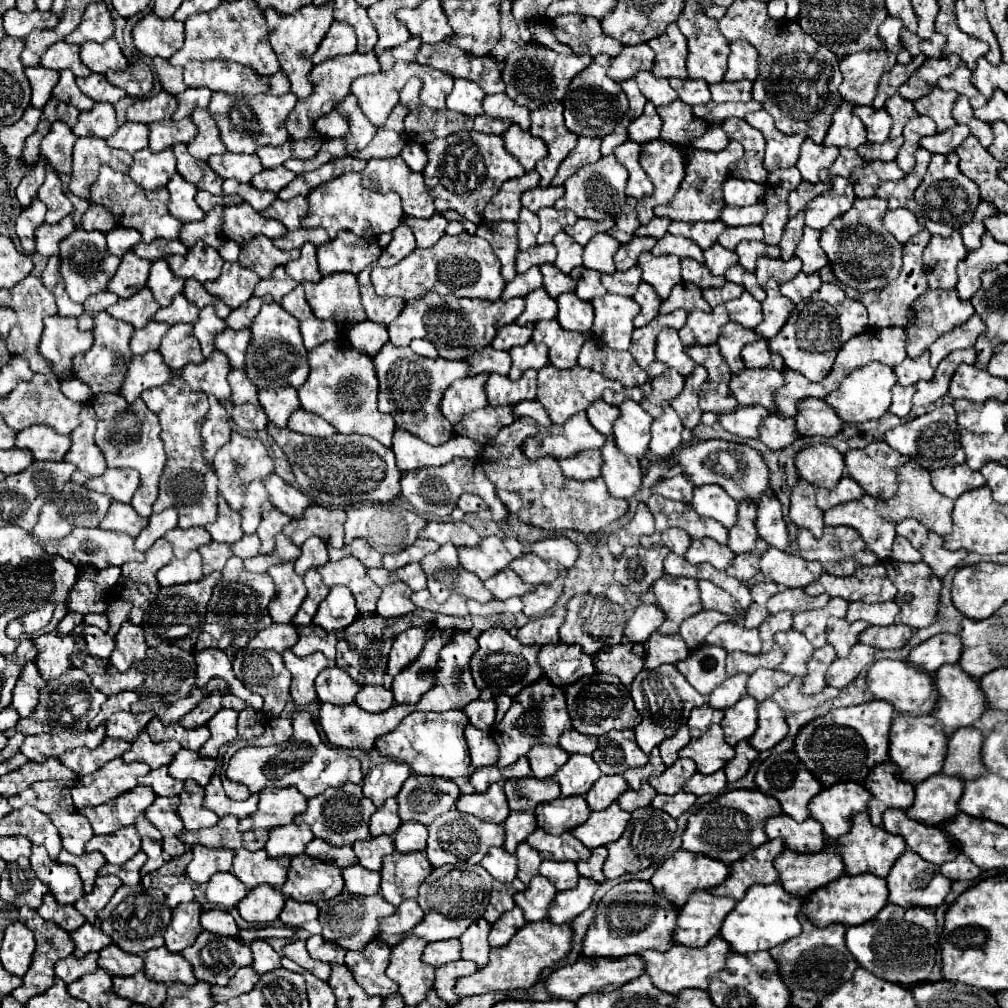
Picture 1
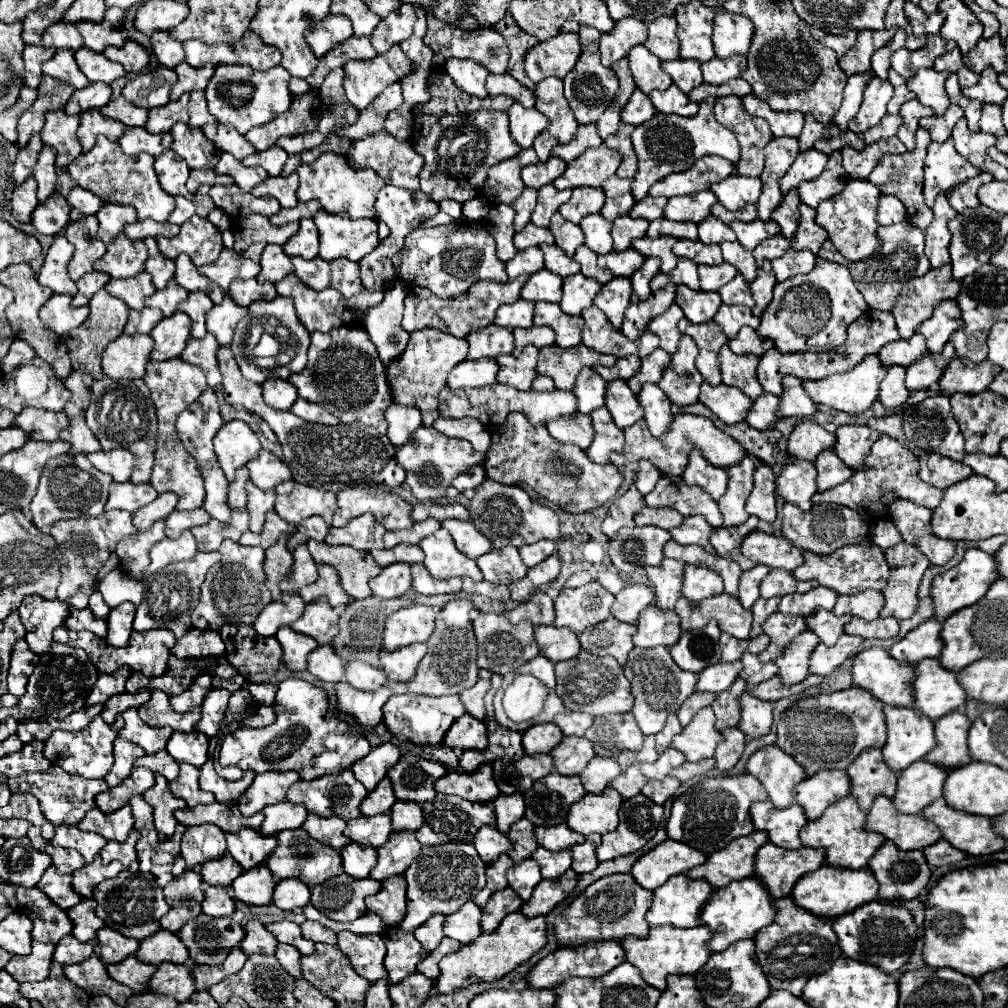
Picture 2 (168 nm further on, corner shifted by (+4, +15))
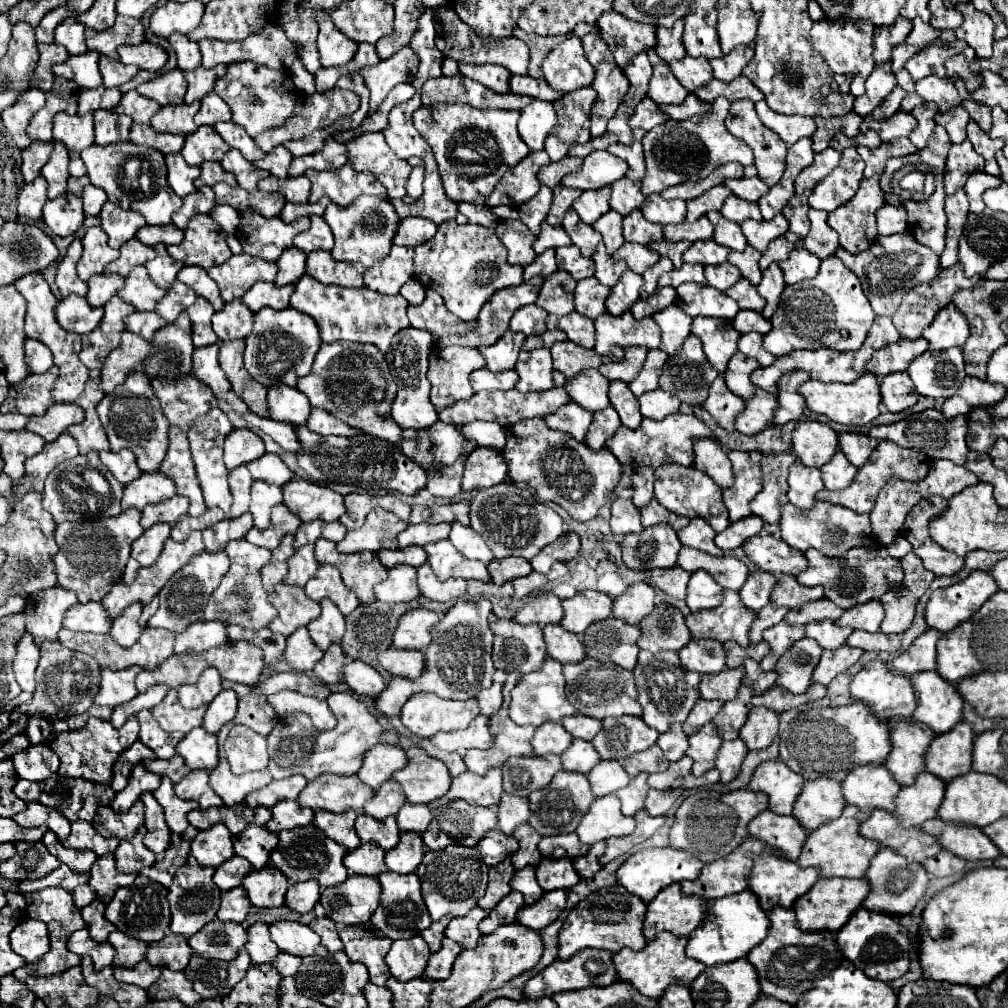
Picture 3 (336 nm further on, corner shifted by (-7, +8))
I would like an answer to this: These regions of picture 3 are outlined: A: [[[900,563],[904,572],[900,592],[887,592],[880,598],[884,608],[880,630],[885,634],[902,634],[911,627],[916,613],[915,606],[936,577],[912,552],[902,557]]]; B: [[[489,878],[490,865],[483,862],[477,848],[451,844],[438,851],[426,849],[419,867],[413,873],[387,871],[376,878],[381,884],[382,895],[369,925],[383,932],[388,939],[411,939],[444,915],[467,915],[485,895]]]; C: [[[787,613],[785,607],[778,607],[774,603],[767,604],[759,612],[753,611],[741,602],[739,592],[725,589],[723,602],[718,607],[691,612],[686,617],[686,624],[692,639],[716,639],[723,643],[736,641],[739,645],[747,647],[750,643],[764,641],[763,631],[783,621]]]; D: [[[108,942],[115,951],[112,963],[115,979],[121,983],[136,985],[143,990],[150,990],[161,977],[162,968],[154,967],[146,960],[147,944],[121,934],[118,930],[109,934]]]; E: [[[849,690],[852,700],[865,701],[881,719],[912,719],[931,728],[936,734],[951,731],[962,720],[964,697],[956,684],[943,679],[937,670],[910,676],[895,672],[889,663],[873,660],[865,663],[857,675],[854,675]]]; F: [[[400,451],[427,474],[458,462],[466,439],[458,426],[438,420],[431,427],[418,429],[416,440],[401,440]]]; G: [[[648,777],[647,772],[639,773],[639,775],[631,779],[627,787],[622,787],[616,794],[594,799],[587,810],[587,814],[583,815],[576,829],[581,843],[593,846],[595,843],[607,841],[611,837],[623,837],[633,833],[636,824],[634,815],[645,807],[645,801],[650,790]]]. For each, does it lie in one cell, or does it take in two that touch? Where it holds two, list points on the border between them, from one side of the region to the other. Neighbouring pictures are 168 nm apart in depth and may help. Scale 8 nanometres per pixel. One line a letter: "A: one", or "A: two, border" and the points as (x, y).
A: one
B: two, border (414, 871), (420, 882), (422, 901), (432, 921)
C: two, border (756, 612), (748, 634), (750, 642)
D: two, border (145, 960), (141, 960), (130, 968), (114, 966)
E: two, border (910, 676), (916, 700), (912, 718)
F: one
G: two, border (616, 793), (620, 810), (624, 814), (633, 816)

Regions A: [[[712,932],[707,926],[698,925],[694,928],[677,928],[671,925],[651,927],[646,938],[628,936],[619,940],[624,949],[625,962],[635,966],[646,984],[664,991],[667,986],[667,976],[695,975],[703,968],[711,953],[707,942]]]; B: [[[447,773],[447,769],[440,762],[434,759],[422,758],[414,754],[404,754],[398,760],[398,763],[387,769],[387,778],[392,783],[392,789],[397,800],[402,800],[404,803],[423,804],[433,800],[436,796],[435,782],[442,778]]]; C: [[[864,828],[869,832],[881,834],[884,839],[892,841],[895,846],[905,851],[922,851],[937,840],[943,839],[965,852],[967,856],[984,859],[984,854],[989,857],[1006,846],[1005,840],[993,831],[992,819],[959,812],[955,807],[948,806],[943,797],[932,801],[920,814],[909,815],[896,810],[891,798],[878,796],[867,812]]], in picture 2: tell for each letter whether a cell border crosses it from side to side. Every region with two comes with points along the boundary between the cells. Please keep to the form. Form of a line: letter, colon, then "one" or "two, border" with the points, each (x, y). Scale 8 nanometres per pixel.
A: one
B: one
C: two, border (918, 814), (931, 821), (939, 829), (941, 838)

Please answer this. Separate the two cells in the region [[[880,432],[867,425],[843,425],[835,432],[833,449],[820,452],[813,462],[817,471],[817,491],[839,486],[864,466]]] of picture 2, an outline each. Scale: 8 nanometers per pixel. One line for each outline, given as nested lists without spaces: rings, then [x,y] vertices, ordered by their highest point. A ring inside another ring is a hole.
[[[843,425],[835,432],[834,452],[846,466],[856,471],[864,466],[865,459],[876,443],[880,432],[867,425]]]
[[[833,449],[820,452],[813,464],[817,471],[817,491],[819,492],[839,486],[855,472],[844,464]]]

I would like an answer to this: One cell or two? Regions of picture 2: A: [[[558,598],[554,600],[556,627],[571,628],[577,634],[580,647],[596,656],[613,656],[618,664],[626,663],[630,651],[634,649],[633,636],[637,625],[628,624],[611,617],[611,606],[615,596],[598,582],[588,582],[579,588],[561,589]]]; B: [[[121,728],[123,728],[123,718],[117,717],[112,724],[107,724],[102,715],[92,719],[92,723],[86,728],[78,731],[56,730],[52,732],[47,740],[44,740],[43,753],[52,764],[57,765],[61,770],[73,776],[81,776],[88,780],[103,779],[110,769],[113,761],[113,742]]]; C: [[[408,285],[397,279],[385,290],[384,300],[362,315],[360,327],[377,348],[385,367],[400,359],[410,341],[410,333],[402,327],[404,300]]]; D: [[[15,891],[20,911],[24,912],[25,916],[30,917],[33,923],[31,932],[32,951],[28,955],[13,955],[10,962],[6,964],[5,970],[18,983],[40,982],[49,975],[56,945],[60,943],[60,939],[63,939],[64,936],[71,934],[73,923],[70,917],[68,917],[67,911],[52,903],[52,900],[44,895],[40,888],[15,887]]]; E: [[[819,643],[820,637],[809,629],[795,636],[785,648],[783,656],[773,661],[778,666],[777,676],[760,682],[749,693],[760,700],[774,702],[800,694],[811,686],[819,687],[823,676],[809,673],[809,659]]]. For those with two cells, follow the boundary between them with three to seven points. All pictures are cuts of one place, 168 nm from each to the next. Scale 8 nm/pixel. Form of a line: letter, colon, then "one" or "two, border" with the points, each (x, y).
A: two, border (610, 617), (585, 627), (577, 634)
B: one
C: one
D: one
E: two, border (809, 673), (804, 679), (789, 685), (784, 684), (777, 676)

